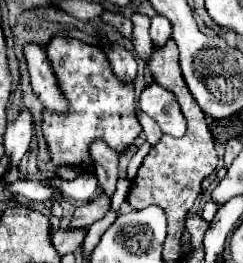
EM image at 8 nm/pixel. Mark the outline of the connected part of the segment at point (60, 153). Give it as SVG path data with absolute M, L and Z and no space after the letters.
M68 36L52 38L46 46L46 52L52 60L52 68L56 70L58 84L70 100L68 114L44 114L42 132L54 164L80 166L80 152L86 152L94 140L104 140L116 152L122 152L126 146L130 146L142 132L142 126L134 114L134 86L116 78L104 52L98 46Z

